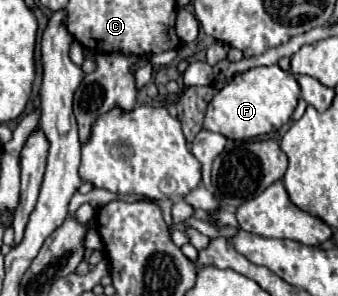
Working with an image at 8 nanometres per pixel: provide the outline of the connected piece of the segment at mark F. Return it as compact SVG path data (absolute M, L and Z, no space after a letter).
M278 65L254 67L232 77L208 103L204 129L220 133L232 141L252 139L280 129L292 117L300 97L300 85L292 73L282 71Z

